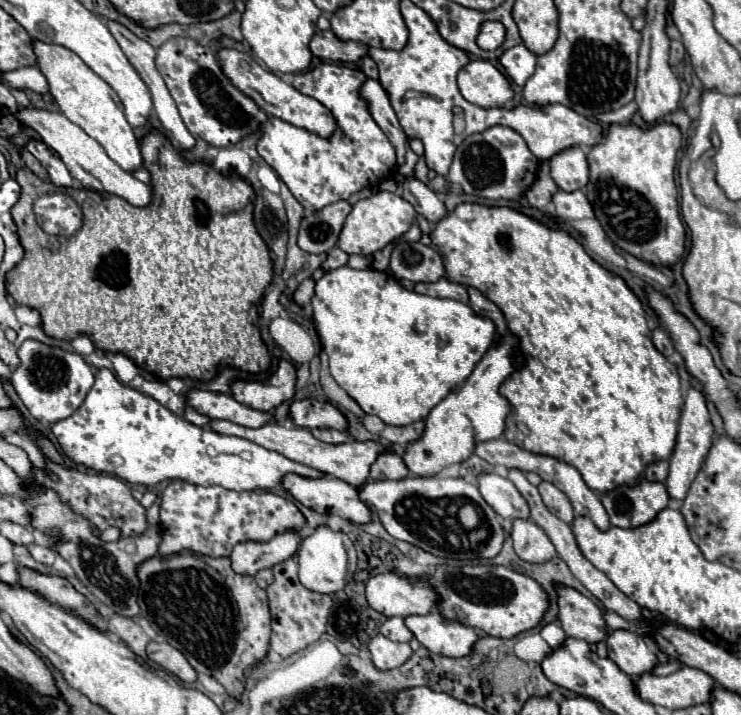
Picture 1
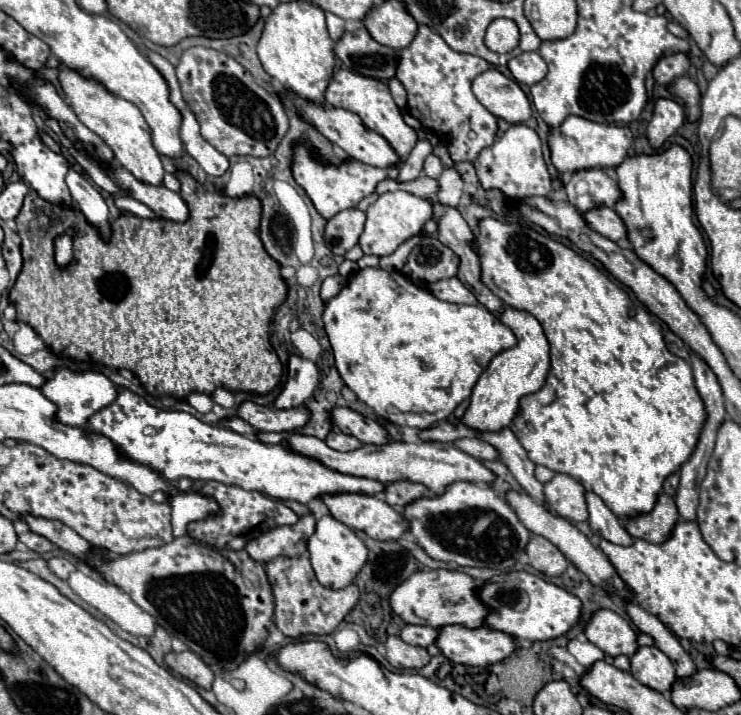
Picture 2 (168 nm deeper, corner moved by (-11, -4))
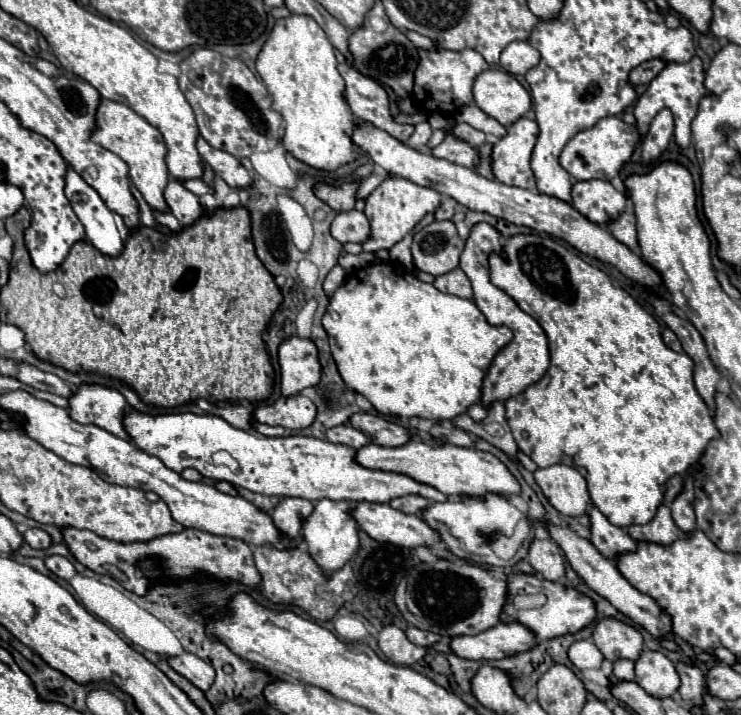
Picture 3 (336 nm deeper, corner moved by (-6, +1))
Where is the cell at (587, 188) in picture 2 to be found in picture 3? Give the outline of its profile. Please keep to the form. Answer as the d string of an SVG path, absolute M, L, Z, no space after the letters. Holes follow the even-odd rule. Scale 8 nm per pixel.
M604 179L576 181L572 185L572 205L590 221L604 225L624 211L626 195Z

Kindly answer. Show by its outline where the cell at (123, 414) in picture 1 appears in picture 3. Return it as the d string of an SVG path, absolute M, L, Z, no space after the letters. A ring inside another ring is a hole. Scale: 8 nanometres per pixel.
M128 407L124 413L124 429L130 441L148 455L158 457L168 469L182 473L184 469L196 469L202 477L224 479L236 487L250 489L262 495L276 497L302 497L308 501L332 499L332 501L372 501L388 503L390 497L402 497L406 493L418 493L432 501L446 501L444 493L430 485L422 485L406 475L374 471L360 467L354 461L356 449L346 445L334 445L324 439L303 435L266 437L257 431L236 429L216 415L194 415L194 413L166 413L148 415ZM216 451L228 451L240 465L240 473L218 469L212 463Z

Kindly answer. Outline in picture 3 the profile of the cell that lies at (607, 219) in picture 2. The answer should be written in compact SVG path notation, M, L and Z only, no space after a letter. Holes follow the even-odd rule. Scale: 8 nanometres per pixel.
M626 209L622 213L622 217L616 217L616 219L608 221L606 227L626 247L630 247L630 249L636 249L638 247L638 239L636 239L636 219L634 219L634 213L630 209Z

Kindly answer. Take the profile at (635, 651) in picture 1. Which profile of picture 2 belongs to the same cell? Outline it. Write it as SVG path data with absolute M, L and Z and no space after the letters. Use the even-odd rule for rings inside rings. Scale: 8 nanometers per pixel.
M641 646L631 656L631 674L651 690L667 692L675 684L673 662L655 646Z

